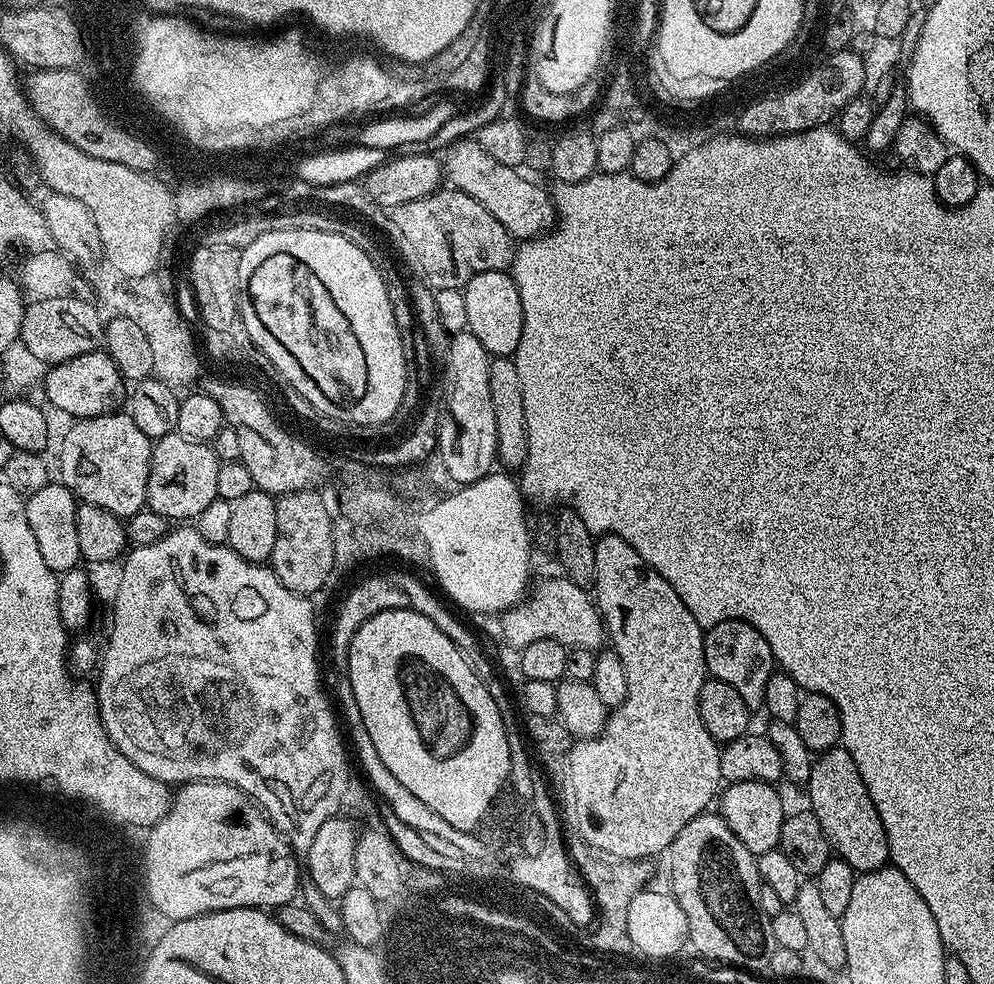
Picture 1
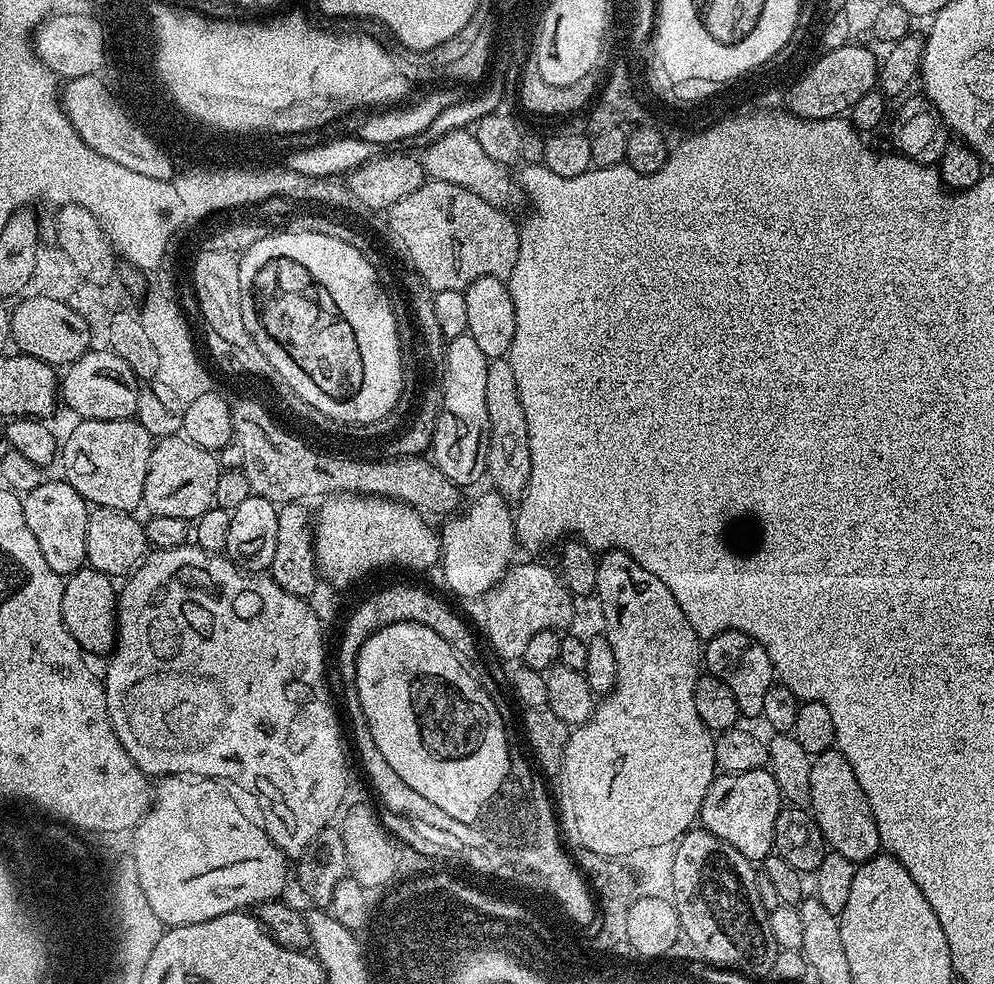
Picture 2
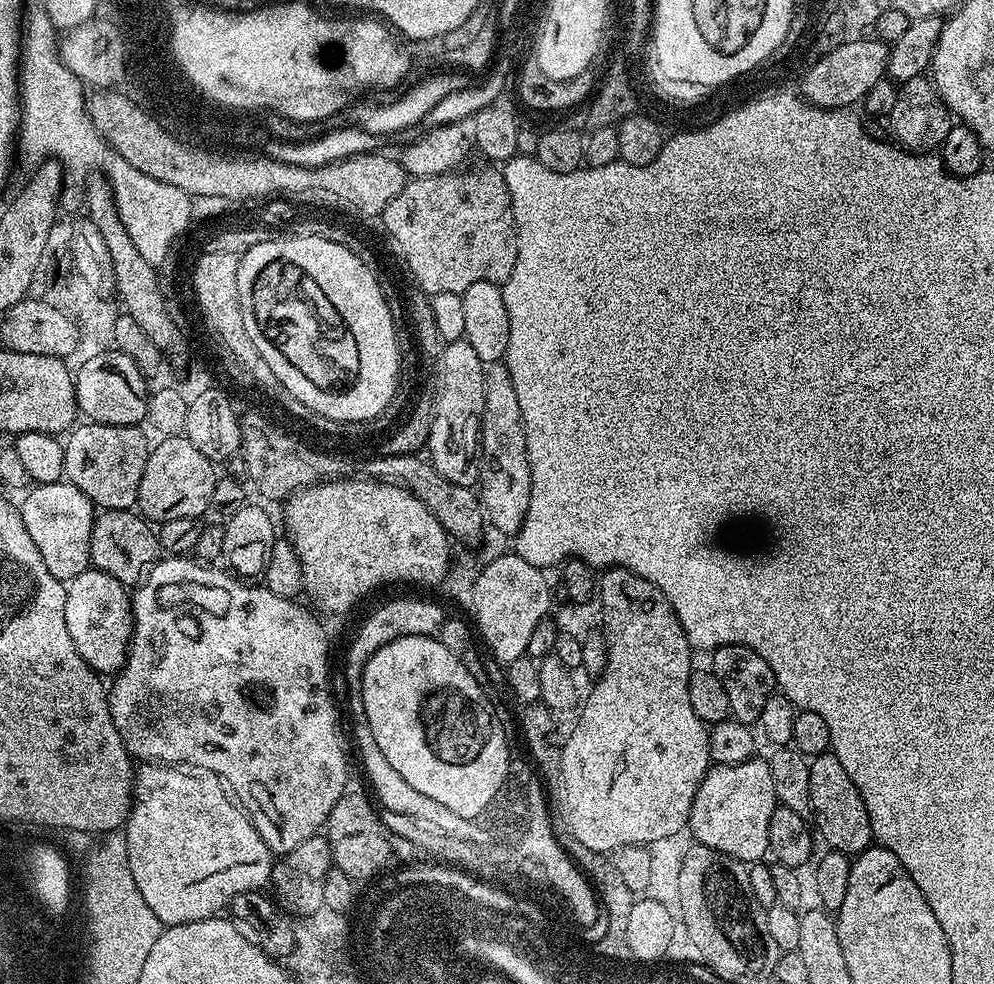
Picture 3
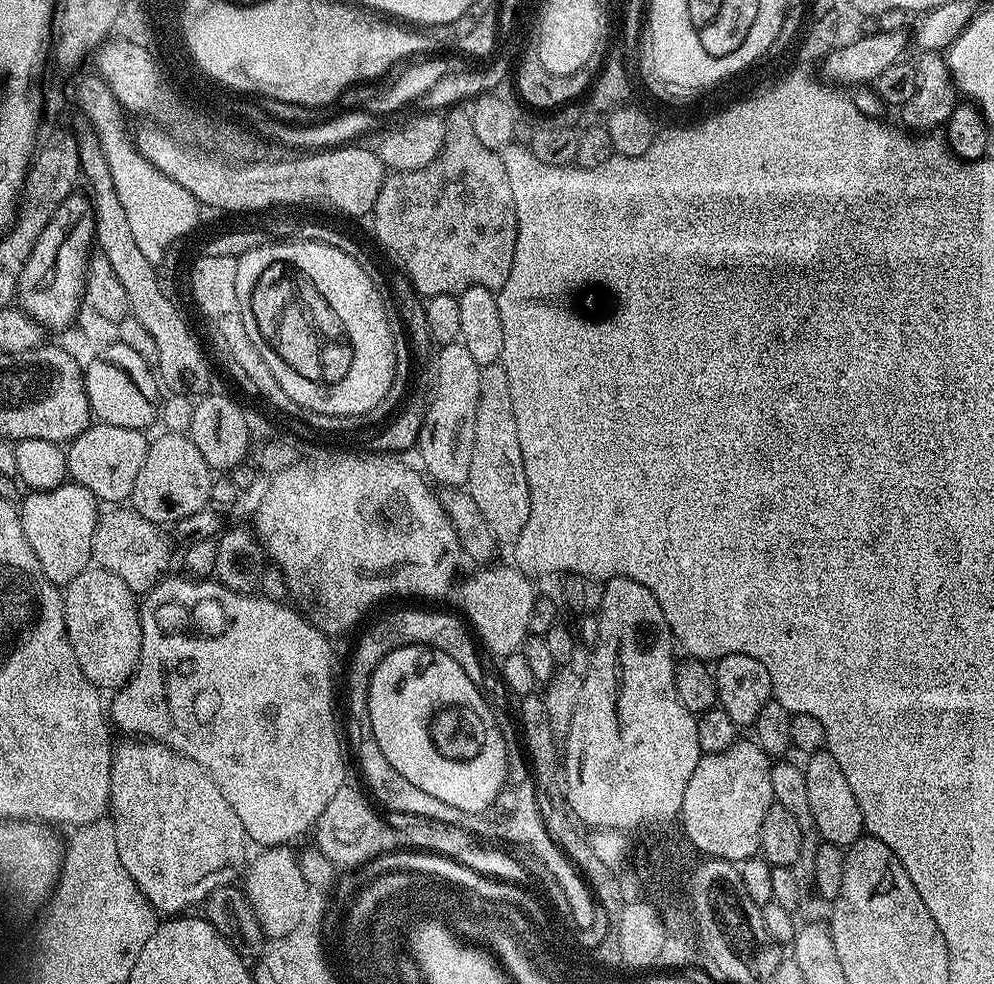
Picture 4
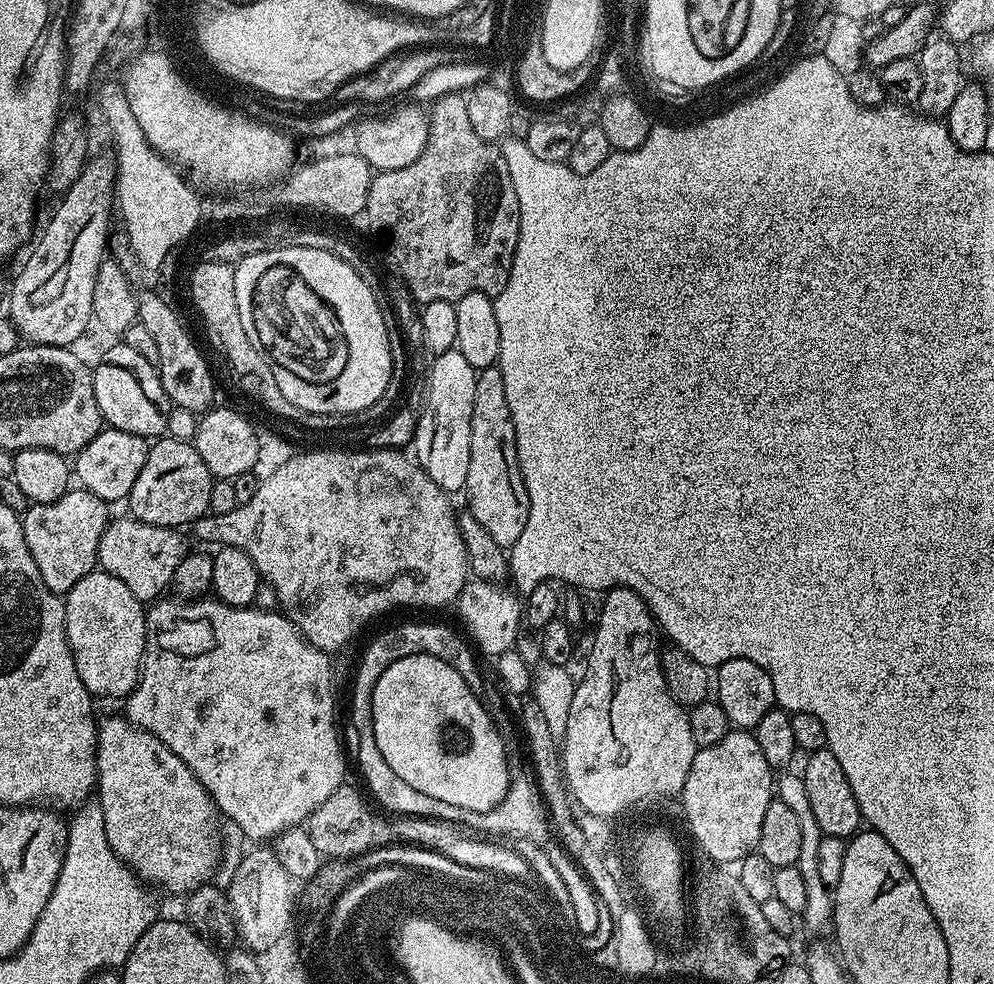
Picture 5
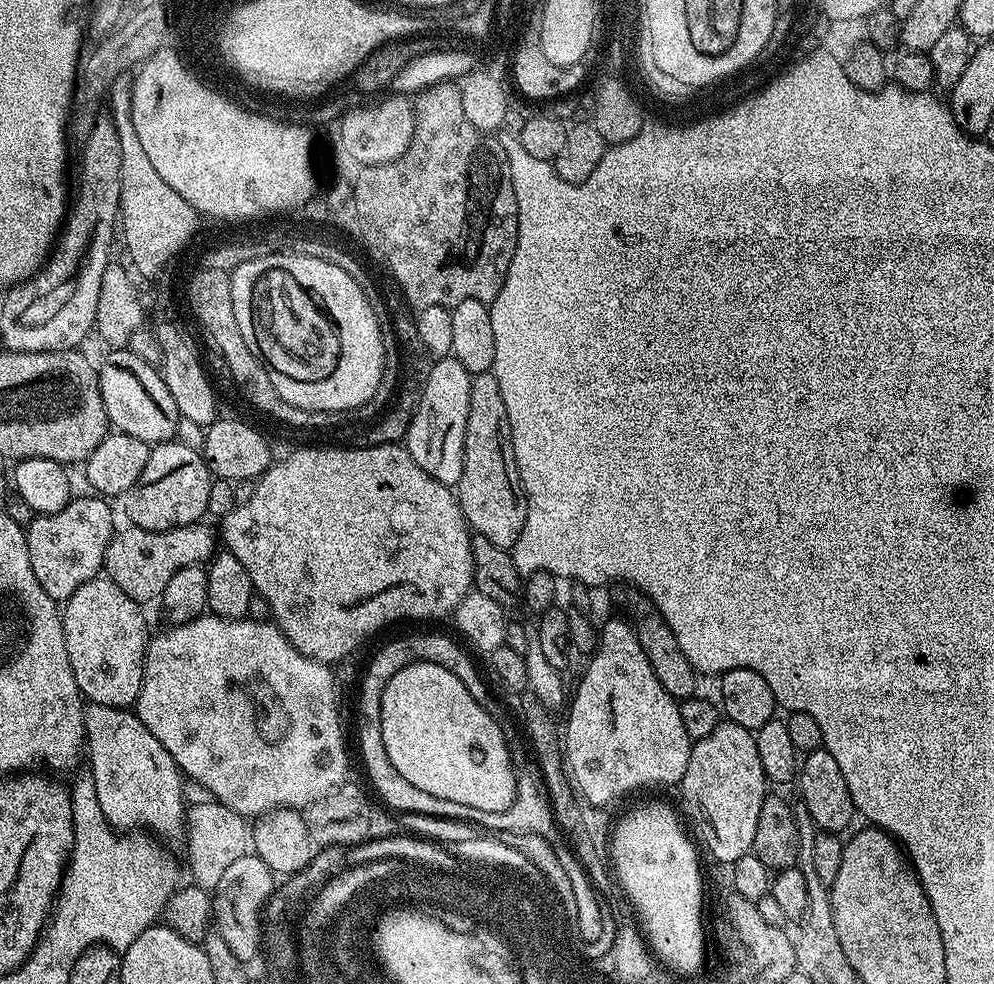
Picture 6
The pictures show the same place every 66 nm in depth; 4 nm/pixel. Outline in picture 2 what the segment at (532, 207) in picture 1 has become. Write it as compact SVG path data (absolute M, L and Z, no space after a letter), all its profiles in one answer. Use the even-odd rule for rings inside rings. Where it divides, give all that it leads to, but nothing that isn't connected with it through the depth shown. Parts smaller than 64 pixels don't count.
M467 127L454 129L450 133L437 135L437 140L425 150L422 155L424 175L427 179L438 182L450 182L478 194L486 202L490 202L495 208L512 210L519 200L522 200L522 193L515 175L512 176L505 165L494 162L482 150L475 131Z

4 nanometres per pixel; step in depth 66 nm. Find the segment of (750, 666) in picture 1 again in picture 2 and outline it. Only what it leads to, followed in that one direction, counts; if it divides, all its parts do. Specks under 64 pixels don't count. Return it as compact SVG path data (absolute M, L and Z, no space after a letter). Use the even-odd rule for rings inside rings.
M728 629L709 637L704 646L704 666L707 673L719 680L725 680L733 691L741 717L759 719L763 715L763 699L772 688L775 672L769 655L757 640L744 632Z

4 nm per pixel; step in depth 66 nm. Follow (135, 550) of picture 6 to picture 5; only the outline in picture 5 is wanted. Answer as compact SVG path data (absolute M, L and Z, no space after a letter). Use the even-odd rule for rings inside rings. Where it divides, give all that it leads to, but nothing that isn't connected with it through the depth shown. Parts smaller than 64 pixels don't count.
M124 514L121 520L109 519L98 542L96 558L99 567L120 579L130 589L130 594L134 594L134 598L141 602L152 602L163 593L160 591L164 587L172 584L174 570L186 554L184 540L180 535L175 528L154 526Z

